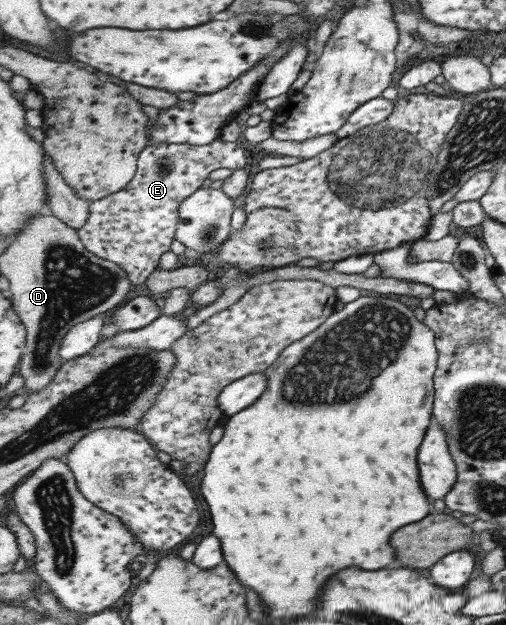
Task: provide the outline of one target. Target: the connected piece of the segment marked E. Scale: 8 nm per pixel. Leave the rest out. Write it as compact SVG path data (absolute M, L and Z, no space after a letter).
M217 139L209 145L191 145L185 143L157 143L150 144L140 153L136 176L123 191L112 193L111 196L94 201L90 207L87 223L78 231L84 247L97 257L106 261L116 262L121 266L132 283L146 283L148 278L159 268L161 255L172 251L176 242L176 231L180 220L180 207L183 201L191 197L203 187L205 179L215 169L223 167L231 170L243 169L247 165L247 151L239 146L239 141L227 142Z

